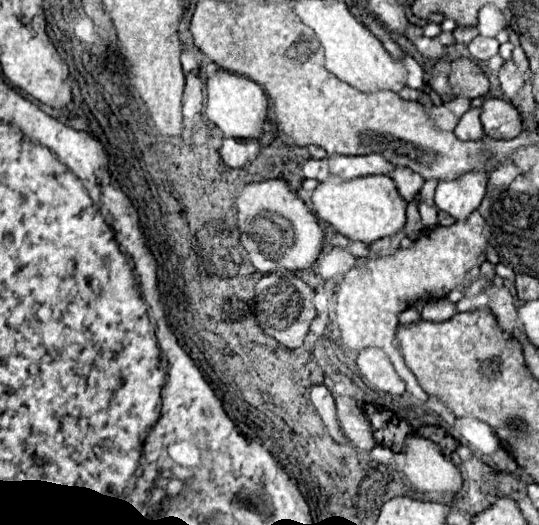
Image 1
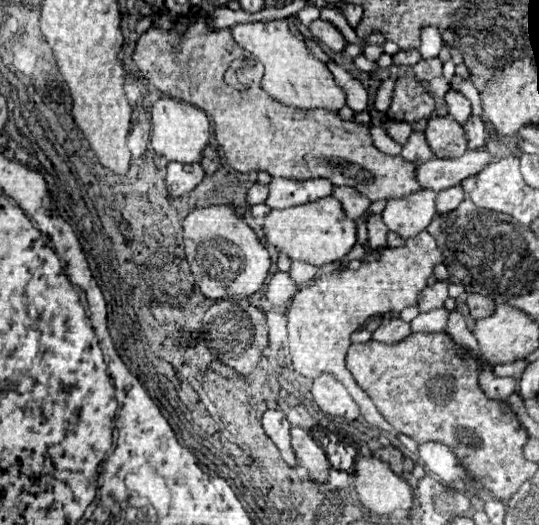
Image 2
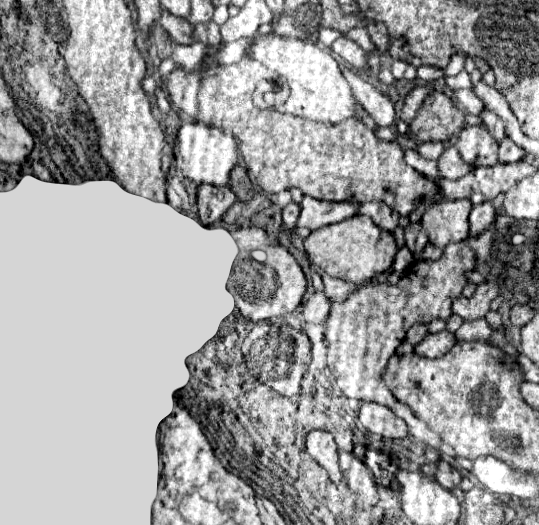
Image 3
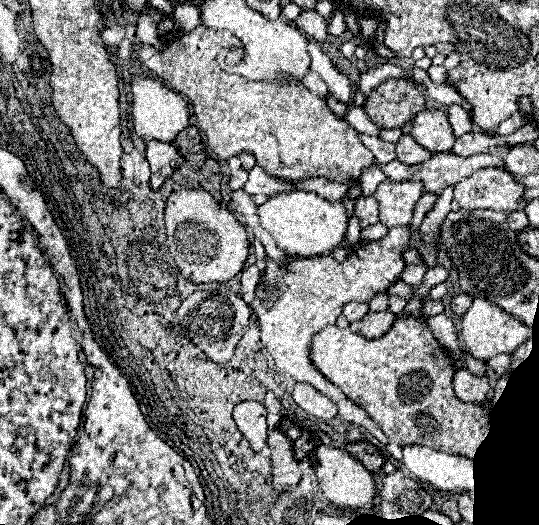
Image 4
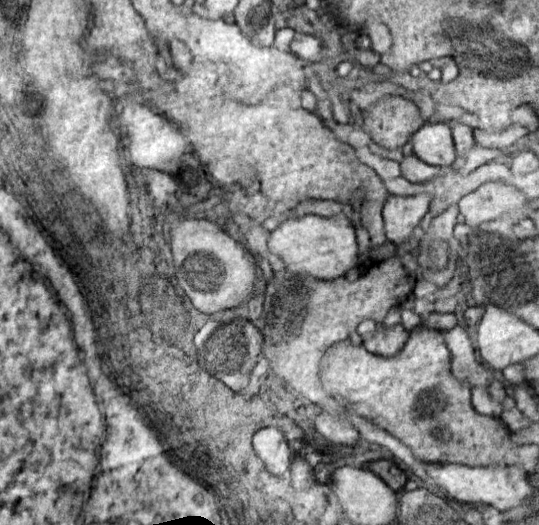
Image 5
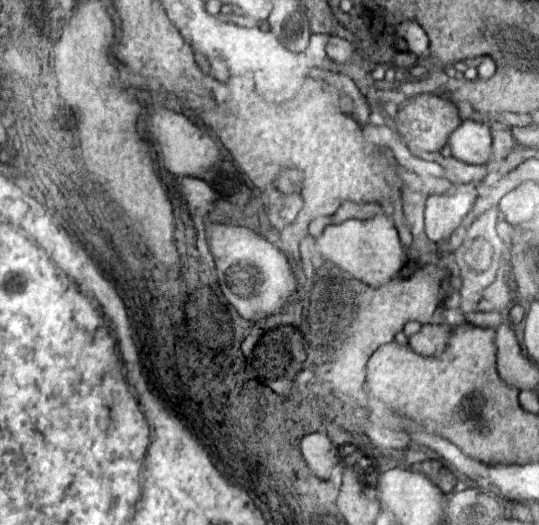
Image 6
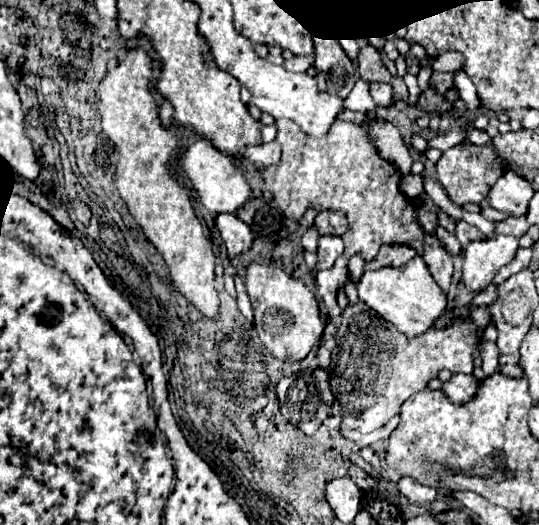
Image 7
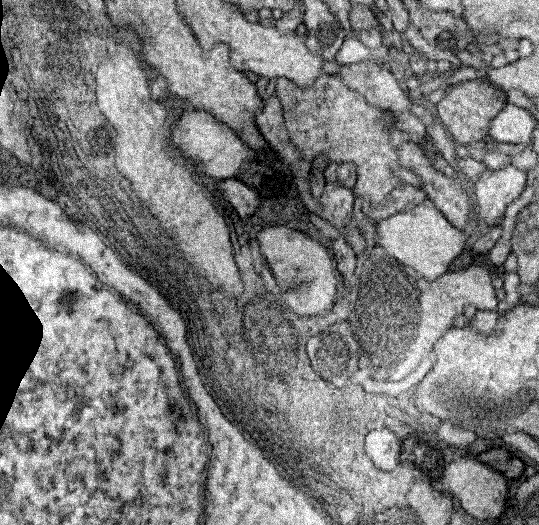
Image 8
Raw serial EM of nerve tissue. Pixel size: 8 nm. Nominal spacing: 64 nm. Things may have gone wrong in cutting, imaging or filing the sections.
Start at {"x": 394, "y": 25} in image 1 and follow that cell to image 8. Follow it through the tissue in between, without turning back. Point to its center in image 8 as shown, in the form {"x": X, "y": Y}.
{"x": 372, "y": 39}

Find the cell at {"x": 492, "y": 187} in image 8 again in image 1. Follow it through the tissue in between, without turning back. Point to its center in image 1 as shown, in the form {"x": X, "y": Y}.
{"x": 462, "y": 199}

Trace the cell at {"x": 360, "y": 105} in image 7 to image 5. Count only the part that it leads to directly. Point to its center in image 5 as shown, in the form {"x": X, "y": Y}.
{"x": 283, "y": 38}

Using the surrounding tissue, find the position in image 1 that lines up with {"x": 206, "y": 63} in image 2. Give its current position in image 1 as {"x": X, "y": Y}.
{"x": 262, "y": 36}

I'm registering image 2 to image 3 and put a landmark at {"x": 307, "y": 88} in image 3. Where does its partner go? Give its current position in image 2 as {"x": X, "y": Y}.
{"x": 278, "y": 68}

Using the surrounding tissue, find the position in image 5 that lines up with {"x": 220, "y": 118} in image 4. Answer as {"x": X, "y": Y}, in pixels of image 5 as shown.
{"x": 222, "y": 146}

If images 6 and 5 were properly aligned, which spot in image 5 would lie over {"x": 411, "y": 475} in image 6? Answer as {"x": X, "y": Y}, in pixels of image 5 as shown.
{"x": 360, "y": 473}

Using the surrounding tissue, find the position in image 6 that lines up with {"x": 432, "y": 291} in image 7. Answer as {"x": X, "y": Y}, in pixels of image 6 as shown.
{"x": 395, "y": 242}

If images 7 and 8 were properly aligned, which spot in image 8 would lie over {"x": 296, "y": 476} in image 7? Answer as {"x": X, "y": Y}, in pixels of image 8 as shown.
{"x": 335, "y": 432}

